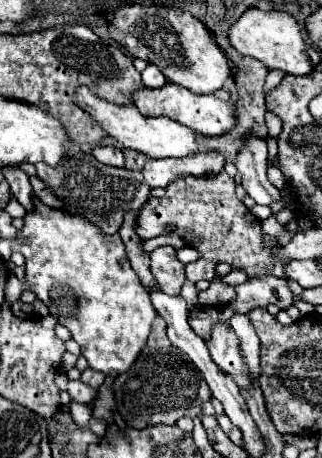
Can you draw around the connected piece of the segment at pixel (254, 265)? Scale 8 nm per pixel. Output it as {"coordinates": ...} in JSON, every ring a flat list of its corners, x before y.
{"coordinates":[[222,171,214,179,208,177,184,177,168,185,164,197,152,197,138,215,138,235,146,241,158,235,164,235,164,225,176,225,174,235,182,237,186,245,198,249,202,257,186,265,188,281,212,281,214,267,218,263,228,263,234,269,244,269,248,277,256,275,274,275,284,277,284,265,288,261,274,259,274,249,264,247,260,221,246,209,246,205,234,195,234,179]]}

